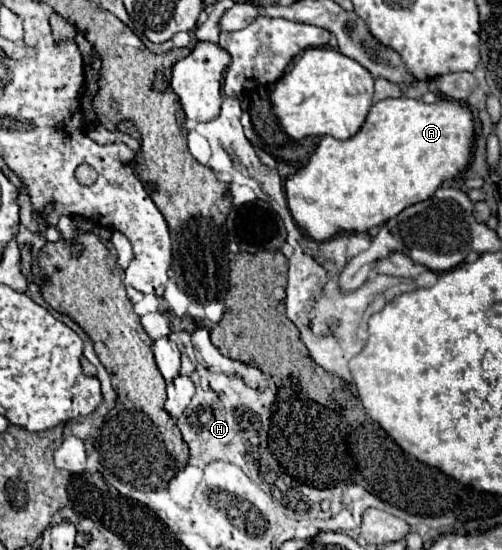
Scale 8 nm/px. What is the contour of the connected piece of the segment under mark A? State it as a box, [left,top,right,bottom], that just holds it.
[283,98,473,242]

